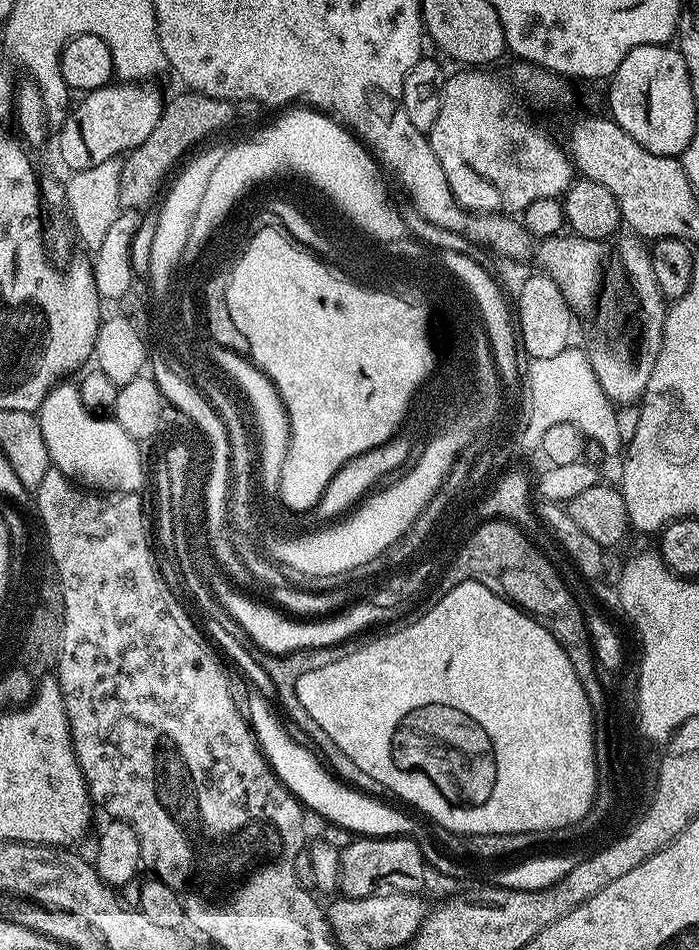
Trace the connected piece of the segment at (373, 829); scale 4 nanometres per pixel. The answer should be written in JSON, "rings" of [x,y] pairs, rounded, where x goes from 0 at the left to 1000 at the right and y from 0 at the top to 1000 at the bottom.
{"rings":[[[330,713],[328,720],[330,734],[343,744],[345,749],[353,754],[361,769],[366,774],[366,779],[371,781],[389,812],[433,849],[438,849],[443,855],[445,853],[452,855],[458,860],[481,869],[506,876],[504,878],[509,880],[536,883],[578,881],[594,884],[605,881],[607,872],[592,862],[575,854],[544,844],[545,841],[519,835],[475,816],[443,787],[442,791],[438,786],[426,783],[406,768],[389,752],[383,743],[385,738],[379,734],[359,728],[355,718],[348,713]]]}

